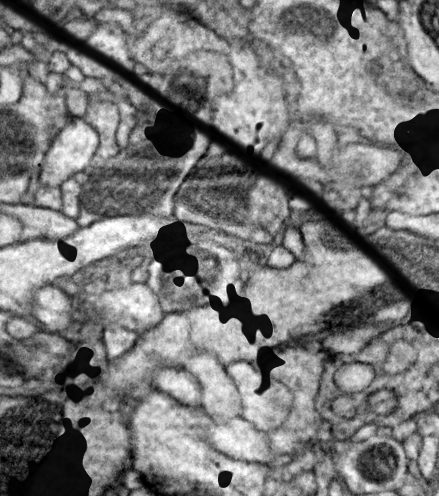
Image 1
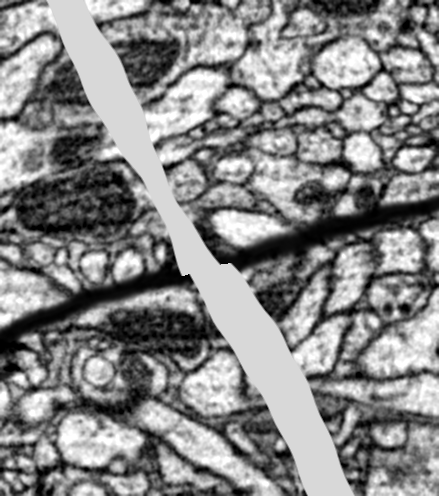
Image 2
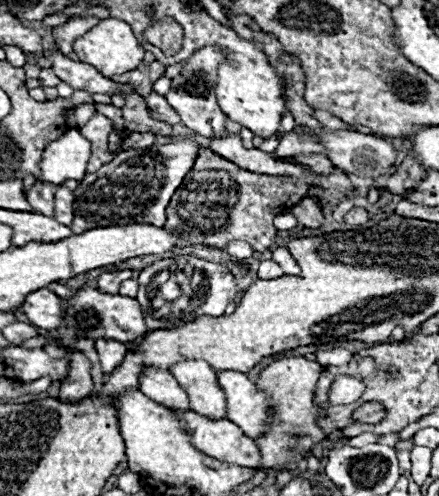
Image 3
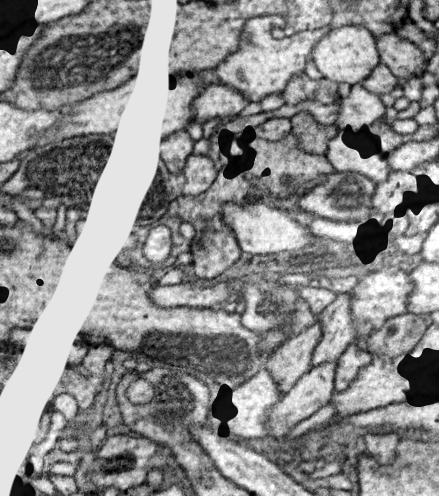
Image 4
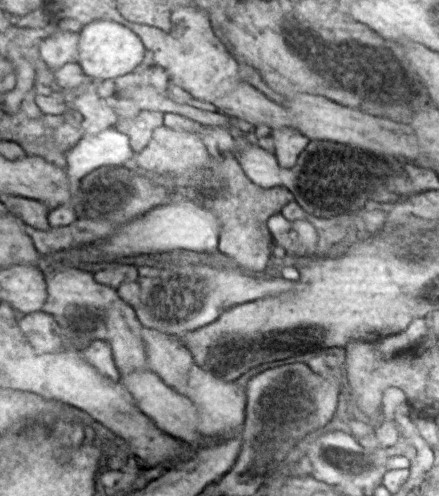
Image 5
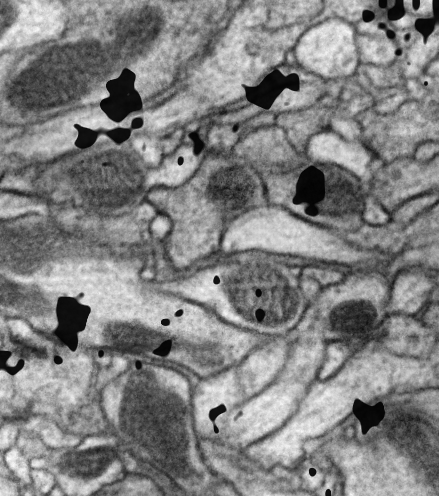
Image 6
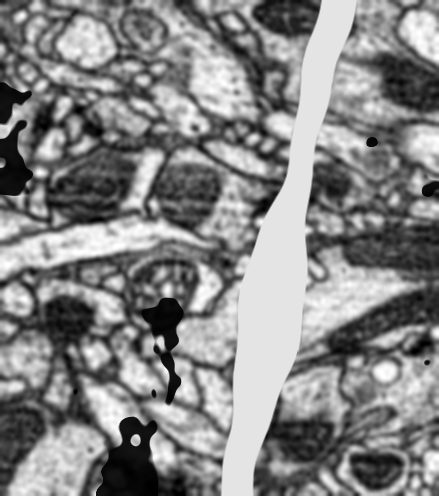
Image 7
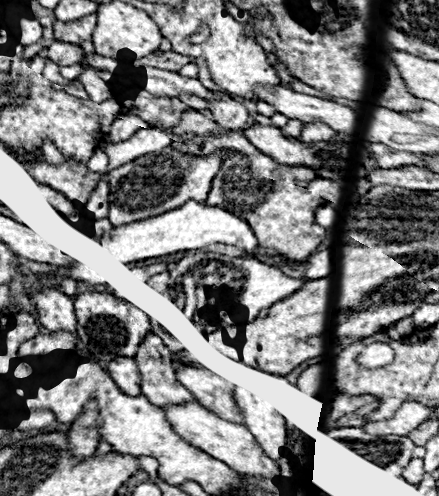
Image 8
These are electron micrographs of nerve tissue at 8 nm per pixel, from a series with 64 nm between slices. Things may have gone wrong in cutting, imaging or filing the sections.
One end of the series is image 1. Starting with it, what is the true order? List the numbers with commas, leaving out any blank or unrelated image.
1, 3, 7, 8, 6, 5, 4, 2

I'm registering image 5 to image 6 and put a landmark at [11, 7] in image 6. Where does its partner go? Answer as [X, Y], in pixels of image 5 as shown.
[427, 7]

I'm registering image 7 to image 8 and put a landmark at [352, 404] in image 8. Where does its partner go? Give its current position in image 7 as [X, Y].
[363, 417]

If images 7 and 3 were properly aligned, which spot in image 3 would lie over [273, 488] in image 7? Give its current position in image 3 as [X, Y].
[258, 485]

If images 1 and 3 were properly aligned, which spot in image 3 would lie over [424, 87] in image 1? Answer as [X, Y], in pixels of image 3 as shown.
[428, 82]

